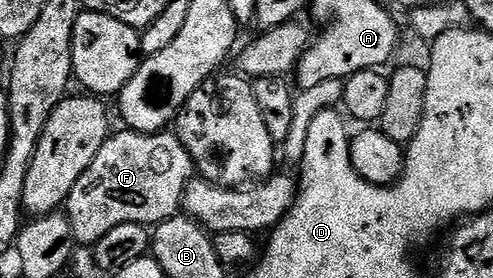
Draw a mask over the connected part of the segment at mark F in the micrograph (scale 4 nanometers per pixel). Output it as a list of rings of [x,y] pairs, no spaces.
[[[120,130],[120,133],[109,135],[108,141],[98,150],[98,158],[90,162],[86,174],[74,182],[66,205],[66,215],[77,245],[94,246],[114,226],[123,224],[142,224],[155,226],[169,220],[181,211],[184,203],[184,191],[194,179],[194,165],[186,146],[171,131],[146,133],[131,130]]]

